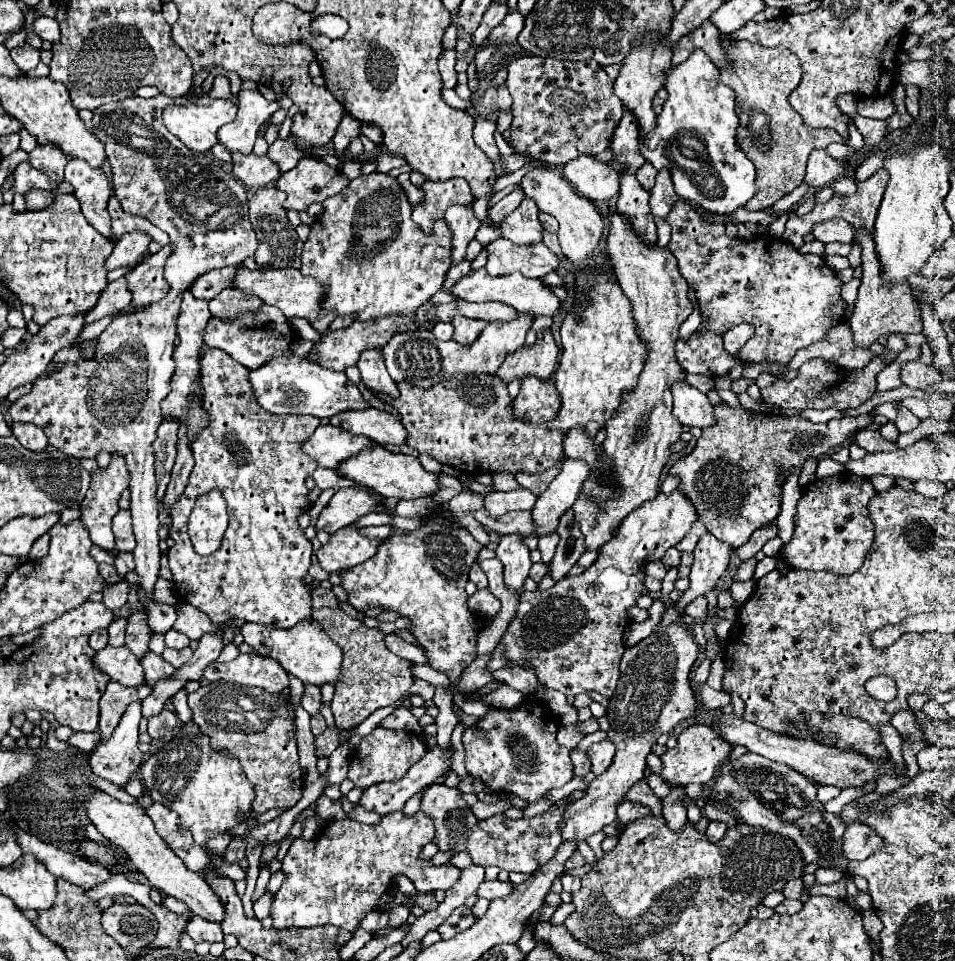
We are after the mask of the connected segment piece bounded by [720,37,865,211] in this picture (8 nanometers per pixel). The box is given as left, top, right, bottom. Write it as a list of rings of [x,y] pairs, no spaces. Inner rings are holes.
[[[722,37],[728,60],[734,67],[721,70],[720,83],[724,83],[736,93],[736,112],[740,117],[740,127],[736,139],[742,145],[746,157],[754,163],[758,175],[758,191],[744,209],[764,211],[774,201],[792,193],[804,179],[804,169],[810,151],[826,149],[830,143],[849,144],[858,150],[865,139],[850,125],[849,139],[844,139],[834,129],[812,129],[802,123],[802,117],[788,103],[788,95],[798,87],[802,69],[796,55],[788,49],[766,49],[756,43],[731,43],[730,37]],[[859,144],[859,145],[858,145]]]

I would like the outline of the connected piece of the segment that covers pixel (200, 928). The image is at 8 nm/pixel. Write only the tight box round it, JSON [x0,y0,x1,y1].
[186,917,222,943]

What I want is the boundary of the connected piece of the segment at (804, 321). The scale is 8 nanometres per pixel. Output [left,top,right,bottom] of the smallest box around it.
[668,201,848,377]

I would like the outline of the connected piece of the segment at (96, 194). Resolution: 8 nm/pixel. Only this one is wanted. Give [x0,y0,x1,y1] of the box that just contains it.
[64,159,112,239]

